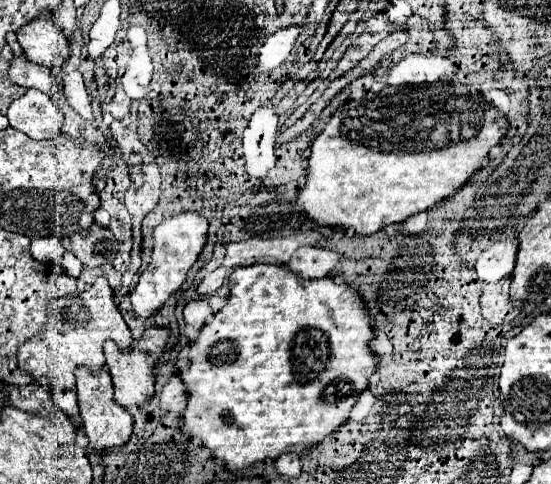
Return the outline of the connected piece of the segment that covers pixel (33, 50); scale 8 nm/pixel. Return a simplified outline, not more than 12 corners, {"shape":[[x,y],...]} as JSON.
{"shape":[[57,16],[27,22],[17,40],[25,54],[49,68],[69,58]]}

